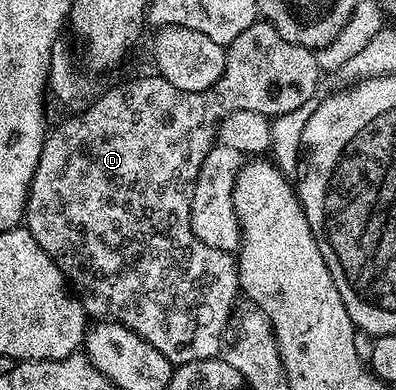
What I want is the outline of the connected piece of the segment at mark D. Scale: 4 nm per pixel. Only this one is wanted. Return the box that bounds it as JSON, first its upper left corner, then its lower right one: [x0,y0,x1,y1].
[24,22,323,365]

